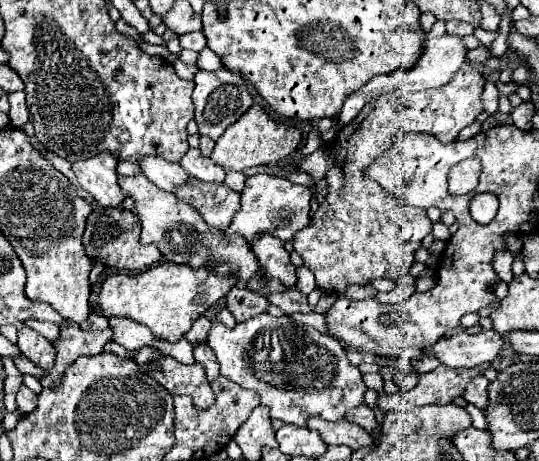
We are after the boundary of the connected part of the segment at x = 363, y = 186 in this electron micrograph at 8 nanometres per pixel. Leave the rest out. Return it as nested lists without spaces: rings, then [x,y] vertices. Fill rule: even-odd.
[[[464,63],[452,81],[438,89],[428,89],[428,91],[418,91],[418,93],[400,93],[400,91],[390,91],[384,93],[372,101],[368,101],[356,119],[348,125],[344,125],[336,133],[336,143],[332,147],[334,155],[334,165],[326,173],[328,181],[328,193],[324,201],[318,205],[318,211],[314,213],[310,225],[296,233],[294,237],[294,249],[296,253],[304,259],[304,265],[314,273],[316,277],[316,287],[324,293],[344,293],[348,285],[368,285],[374,279],[400,279],[406,275],[414,263],[414,253],[420,247],[422,239],[432,231],[432,221],[428,219],[426,209],[408,206],[403,201],[390,197],[376,181],[370,181],[364,175],[364,167],[370,165],[376,157],[380,157],[388,147],[390,147],[390,137],[394,133],[402,131],[424,131],[430,135],[436,135],[440,143],[452,143],[460,129],[466,125],[474,123],[476,117],[484,111],[482,105],[482,91],[484,91],[484,77],[482,73],[472,67],[470,63]]]

